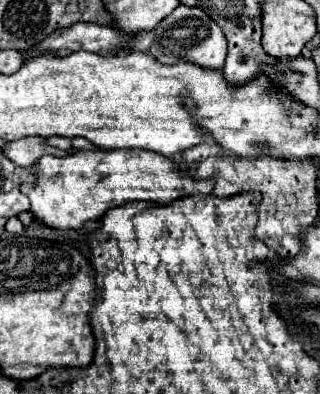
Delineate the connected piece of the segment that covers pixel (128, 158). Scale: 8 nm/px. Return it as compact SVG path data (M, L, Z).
M144 149L70 151L64 157L44 155L34 163L34 173L34 183L20 185L22 193L30 199L30 213L36 221L60 231L78 231L88 221L98 221L102 213L128 201L168 205L182 195L208 195L214 189L214 181L186 179L172 159Z

